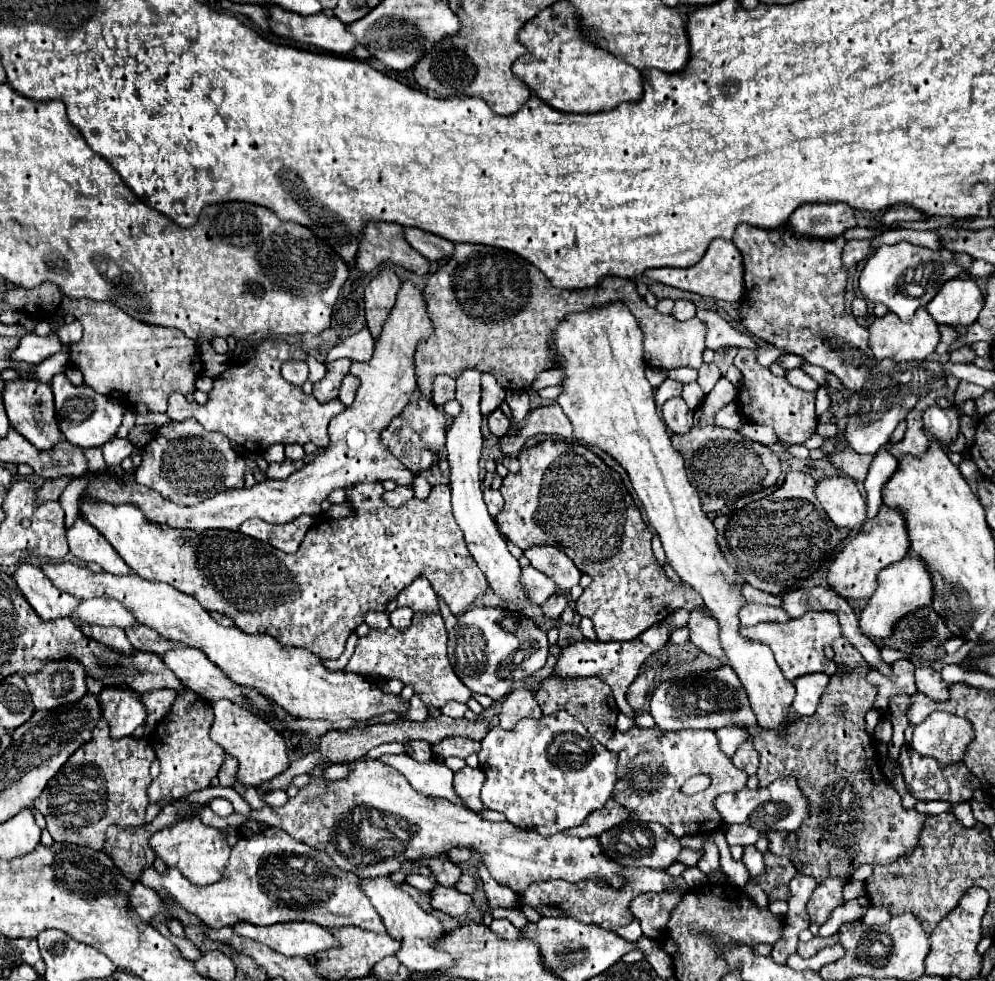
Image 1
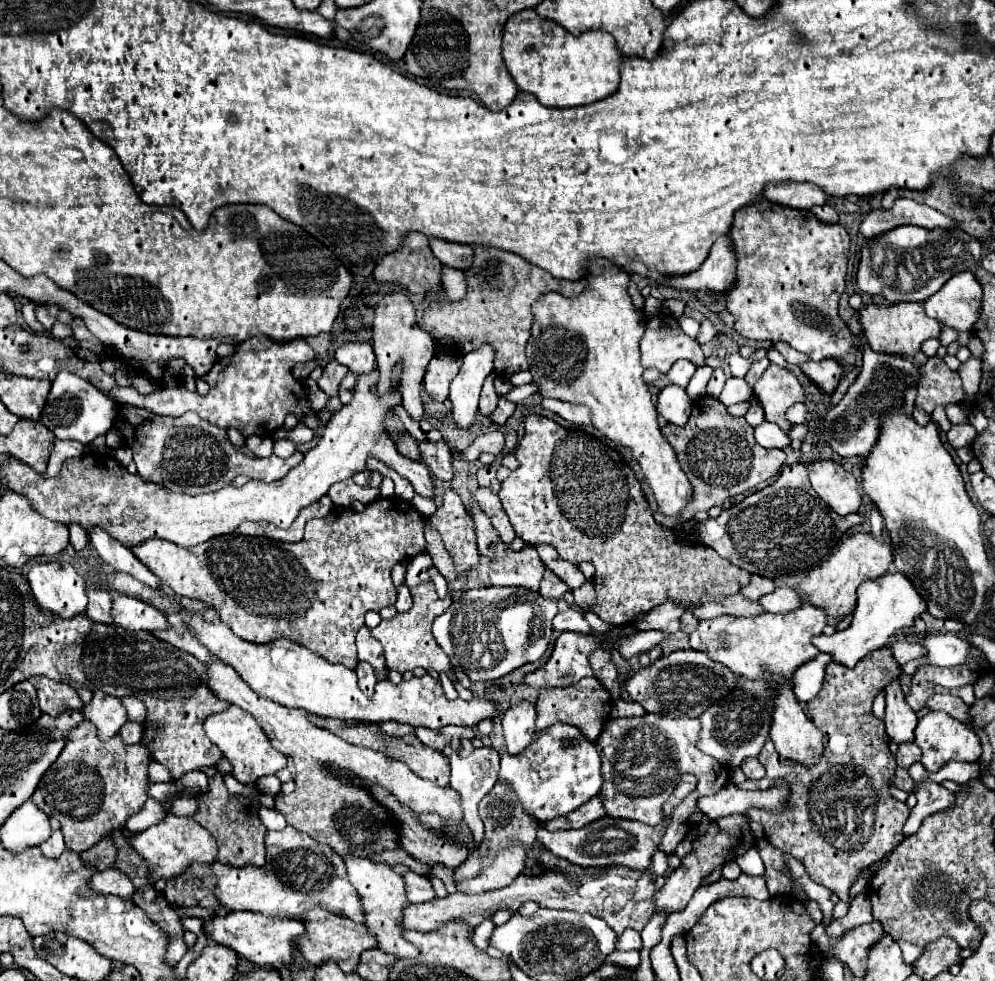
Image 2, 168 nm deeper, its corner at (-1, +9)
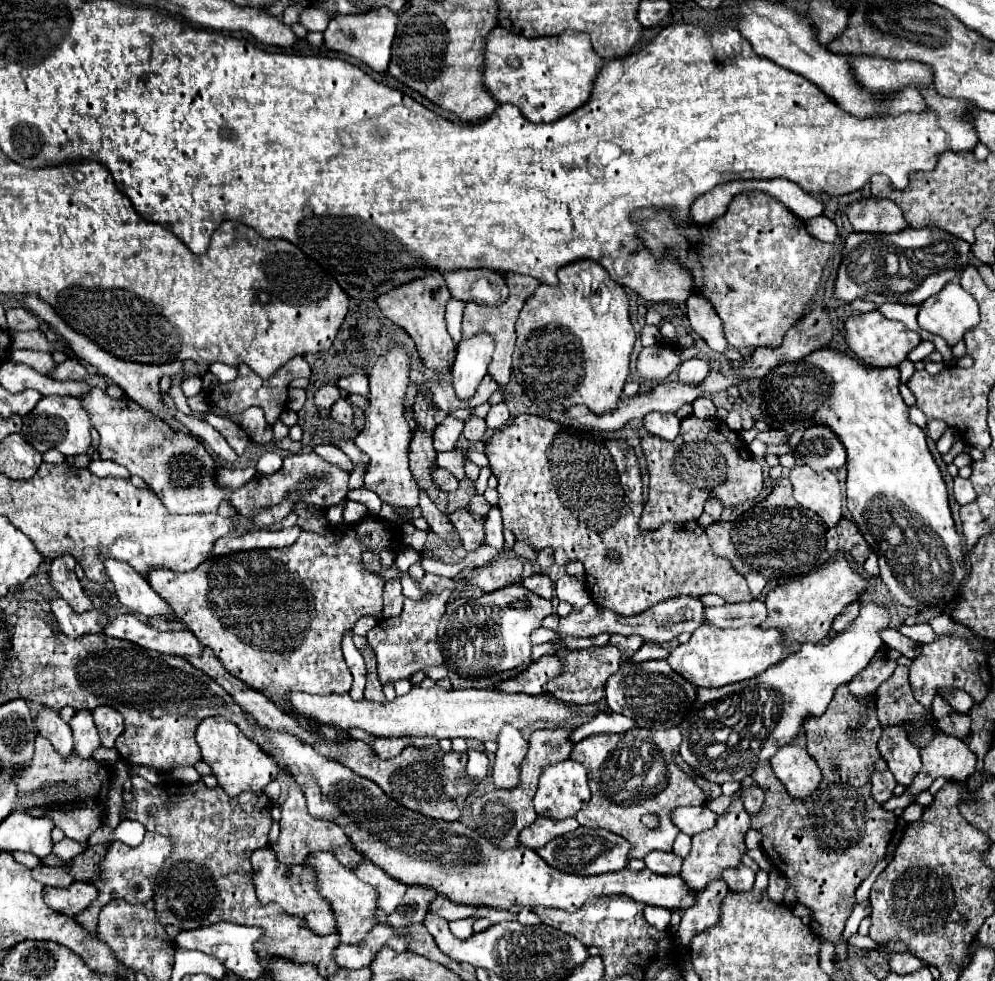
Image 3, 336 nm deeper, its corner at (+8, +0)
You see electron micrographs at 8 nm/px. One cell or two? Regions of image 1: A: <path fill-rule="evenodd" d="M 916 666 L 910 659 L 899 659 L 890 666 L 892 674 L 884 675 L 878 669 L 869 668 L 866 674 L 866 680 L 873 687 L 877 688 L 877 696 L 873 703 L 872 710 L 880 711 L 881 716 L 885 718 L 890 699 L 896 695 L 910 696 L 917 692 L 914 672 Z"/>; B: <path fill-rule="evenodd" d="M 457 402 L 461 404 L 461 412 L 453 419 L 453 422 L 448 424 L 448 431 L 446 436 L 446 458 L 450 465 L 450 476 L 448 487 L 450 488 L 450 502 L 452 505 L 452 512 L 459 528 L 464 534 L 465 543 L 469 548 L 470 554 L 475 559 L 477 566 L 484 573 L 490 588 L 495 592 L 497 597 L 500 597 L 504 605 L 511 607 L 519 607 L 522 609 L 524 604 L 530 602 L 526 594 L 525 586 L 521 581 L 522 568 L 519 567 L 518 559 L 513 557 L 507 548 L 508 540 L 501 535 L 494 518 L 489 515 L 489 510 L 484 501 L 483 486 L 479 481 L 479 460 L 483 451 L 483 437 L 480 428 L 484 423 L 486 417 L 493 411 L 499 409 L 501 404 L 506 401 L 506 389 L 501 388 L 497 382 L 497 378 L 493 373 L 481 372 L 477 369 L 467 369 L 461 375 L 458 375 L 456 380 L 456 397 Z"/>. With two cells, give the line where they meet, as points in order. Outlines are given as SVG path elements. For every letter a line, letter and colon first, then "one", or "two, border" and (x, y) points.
A: one
B: two, border (482, 372), (480, 375), (479, 412), (485, 418)

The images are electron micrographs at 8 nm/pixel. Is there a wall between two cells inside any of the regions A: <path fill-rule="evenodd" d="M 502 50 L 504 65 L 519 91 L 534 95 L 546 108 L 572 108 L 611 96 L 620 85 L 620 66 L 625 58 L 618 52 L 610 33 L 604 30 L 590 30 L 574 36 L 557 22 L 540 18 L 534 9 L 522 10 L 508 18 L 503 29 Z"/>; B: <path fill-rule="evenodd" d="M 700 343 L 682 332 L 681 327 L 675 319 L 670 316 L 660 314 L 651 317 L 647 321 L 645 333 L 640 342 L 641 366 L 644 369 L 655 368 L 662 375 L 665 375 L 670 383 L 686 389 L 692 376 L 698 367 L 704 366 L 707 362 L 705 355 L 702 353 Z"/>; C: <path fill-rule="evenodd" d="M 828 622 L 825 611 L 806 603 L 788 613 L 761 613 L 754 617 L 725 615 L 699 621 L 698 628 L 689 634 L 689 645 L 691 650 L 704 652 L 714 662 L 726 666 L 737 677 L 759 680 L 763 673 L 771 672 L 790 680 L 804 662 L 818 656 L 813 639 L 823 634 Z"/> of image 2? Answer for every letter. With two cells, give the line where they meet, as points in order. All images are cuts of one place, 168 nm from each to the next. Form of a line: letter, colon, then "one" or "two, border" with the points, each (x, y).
A: one
B: two, border (699, 366), (692, 361), (681, 358), (669, 368), (666, 375)
C: one

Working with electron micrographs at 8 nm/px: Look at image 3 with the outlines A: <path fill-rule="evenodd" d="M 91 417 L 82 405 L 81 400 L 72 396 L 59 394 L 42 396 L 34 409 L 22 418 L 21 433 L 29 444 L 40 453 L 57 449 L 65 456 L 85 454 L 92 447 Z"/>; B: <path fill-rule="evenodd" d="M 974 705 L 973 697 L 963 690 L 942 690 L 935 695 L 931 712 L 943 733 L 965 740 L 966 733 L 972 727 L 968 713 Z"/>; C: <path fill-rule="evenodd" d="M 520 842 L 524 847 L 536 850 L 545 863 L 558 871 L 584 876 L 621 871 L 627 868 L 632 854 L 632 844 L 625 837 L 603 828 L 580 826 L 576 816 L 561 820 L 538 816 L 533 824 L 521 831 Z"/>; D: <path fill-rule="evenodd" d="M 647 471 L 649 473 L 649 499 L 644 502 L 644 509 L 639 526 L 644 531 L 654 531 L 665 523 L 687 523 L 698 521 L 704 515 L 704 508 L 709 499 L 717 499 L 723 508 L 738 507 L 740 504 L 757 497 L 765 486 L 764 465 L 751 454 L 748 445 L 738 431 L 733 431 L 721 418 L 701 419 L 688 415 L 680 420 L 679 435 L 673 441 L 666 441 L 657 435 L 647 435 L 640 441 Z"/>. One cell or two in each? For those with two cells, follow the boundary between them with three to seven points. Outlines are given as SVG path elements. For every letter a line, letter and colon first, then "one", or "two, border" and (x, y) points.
A: one
B: two, border (938, 693), (955, 709), (967, 714)
C: two, border (579, 826), (571, 832), (556, 836), (543, 846), (535, 849)
D: one

